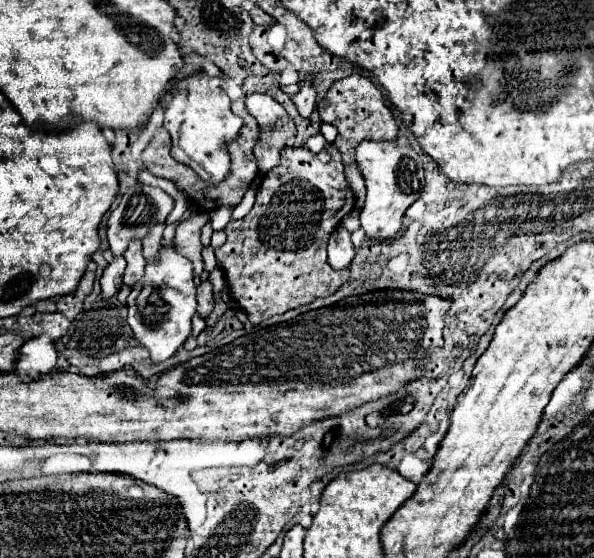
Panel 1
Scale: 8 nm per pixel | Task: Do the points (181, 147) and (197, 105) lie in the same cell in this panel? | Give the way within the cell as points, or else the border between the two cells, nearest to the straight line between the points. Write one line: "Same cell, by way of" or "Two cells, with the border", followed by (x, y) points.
Same cell, by way of (199, 131), (191, 110)

